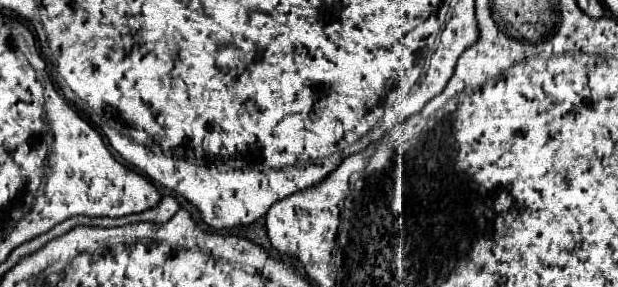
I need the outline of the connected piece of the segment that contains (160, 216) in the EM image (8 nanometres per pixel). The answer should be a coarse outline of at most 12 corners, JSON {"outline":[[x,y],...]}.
{"outline":[[163,197],[155,209],[121,217],[119,225],[149,221],[161,225],[179,209],[175,197]]}

